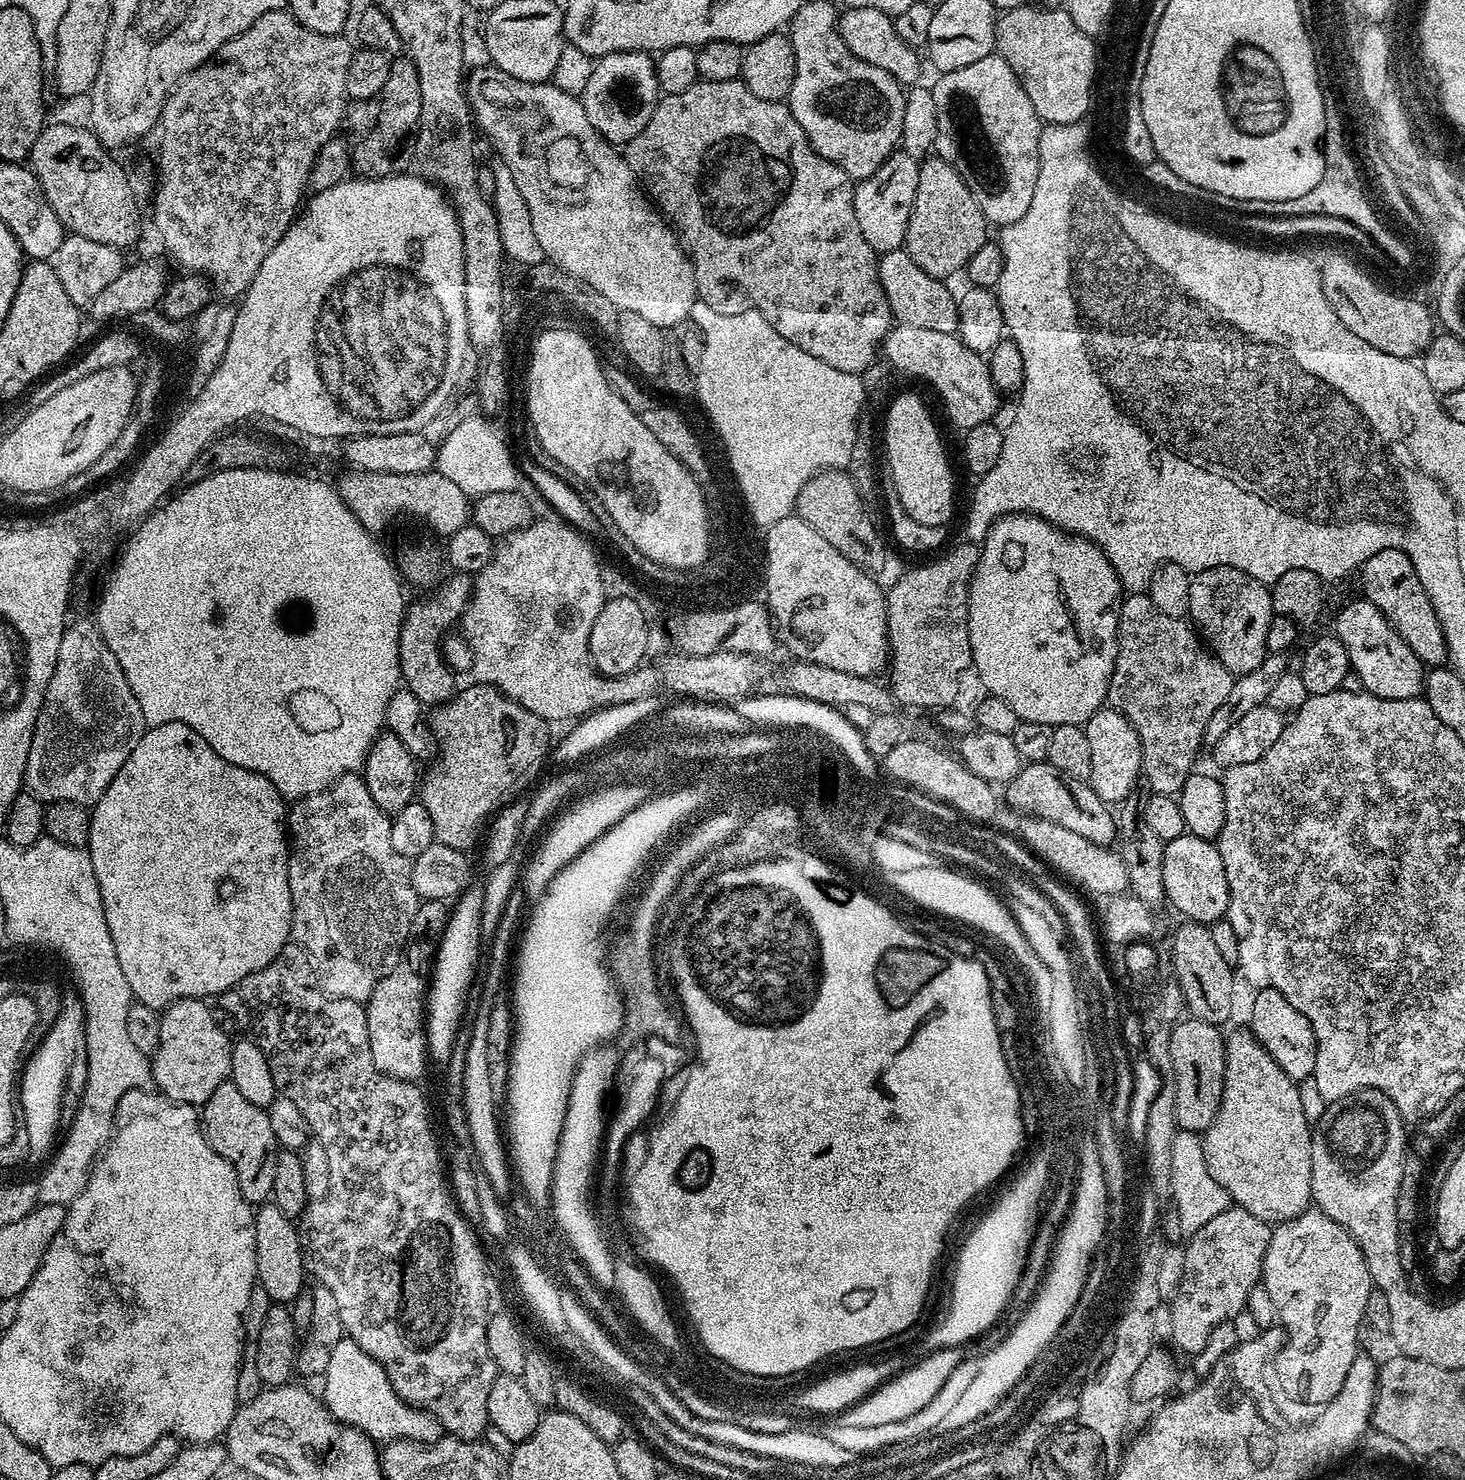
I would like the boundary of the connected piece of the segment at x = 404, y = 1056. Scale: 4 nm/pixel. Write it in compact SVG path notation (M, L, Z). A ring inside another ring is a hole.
M402 962L389 976L383 976L370 994L366 1002L368 1013L368 1033L370 1034L370 1054L374 1054L374 1066L378 1066L380 1072L392 1076L395 1080L419 1081L420 1075L430 1068L428 1059L428 1043L426 1042L426 993L429 981L426 972L408 962Z

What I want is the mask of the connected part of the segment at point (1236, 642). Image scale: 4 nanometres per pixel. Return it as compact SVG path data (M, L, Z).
M1211 568L1191 577L1188 593L1191 623L1233 677L1250 674L1250 670L1262 666L1265 656L1269 655L1266 634L1274 615L1269 585L1250 578L1250 574L1242 574L1242 570Z

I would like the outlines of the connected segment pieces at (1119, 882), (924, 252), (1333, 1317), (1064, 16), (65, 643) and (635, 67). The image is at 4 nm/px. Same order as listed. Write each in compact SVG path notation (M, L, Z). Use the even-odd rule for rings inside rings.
M1031 814L1025 815L1021 820L1024 821L1020 824L1019 839L1028 851L1043 861L1053 873L1061 877L1069 876L1073 881L1068 880L1073 885L1081 884L1082 887L1089 888L1094 895L1104 896L1103 898L1111 898L1129 891L1126 866L1119 851L1090 842L1082 838L1082 834L1074 834L1074 830L1066 830L1066 826L1053 820L1038 818Z
M935 154L920 161L918 170L918 194L914 194L914 206L906 230L903 251L926 274L937 278L949 278L955 272L963 273L970 258L978 254L983 244L989 243L990 225L982 214L980 203L966 182L942 157Z
M1309 1210L1289 1220L1281 1220L1272 1228L1272 1237L1266 1246L1262 1283L1274 1304L1279 1327L1284 1327L1288 1335L1288 1341L1279 1345L1276 1354L1284 1388L1303 1400L1330 1402L1334 1394L1342 1390L1344 1372L1350 1370L1356 1357L1366 1302L1374 1290L1358 1242L1354 1242L1350 1233L1338 1226L1334 1218L1319 1210Z
M1010 8L1001 11L996 21L995 51L1010 66L1010 70L1014 70L1022 90L1026 90L1044 124L1050 120L1073 120L1080 116L1087 104L1088 80L1091 79L1097 52L1093 37L1074 26L1074 18L1070 18L1067 10L1057 8Z
M91 619L80 620L77 624L69 623L62 634L62 646L58 646L58 662L54 666L54 678L50 678L50 686L44 695L42 710L38 714L38 722L34 726L34 738L30 738L30 758L26 758L24 788L39 800L44 801L45 805L54 802L74 802L91 806L98 798L102 798L106 786L110 786L110 782L114 782L114 774L118 774L118 770L122 770L122 762L126 762L126 758L130 758L130 750L134 750L134 746L138 746L138 738L142 738L144 731L146 731L146 725L142 718L142 706L138 706L138 698L134 698L134 690L130 690L130 682L126 682L126 674L122 674L122 666L118 666L118 658L114 658L114 650L110 650L110 646L106 646L100 629Z
M615 52L599 57L590 70L589 81L582 93L586 118L590 118L590 126L598 130L598 134L613 146L626 146L650 122L650 114L654 114L656 104L661 98L660 83L656 73L655 59L646 52Z

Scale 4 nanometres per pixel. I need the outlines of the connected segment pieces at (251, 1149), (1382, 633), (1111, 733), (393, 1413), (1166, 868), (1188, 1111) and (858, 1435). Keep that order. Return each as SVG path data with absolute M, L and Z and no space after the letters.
M226 1082L222 1086L218 1086L218 1090L214 1090L214 1094L210 1094L210 1098L202 1106L202 1127L204 1136L208 1139L208 1145L219 1156L226 1158L226 1162L230 1162L230 1166L238 1178L238 1186L242 1190L242 1198L246 1198L249 1204L253 1206L265 1203L274 1190L274 1166L276 1165L276 1153L278 1151L278 1145L273 1127L270 1126L270 1118L267 1111L254 1106L254 1102L249 1102L238 1091L238 1086L234 1086L231 1082Z
M1363 598L1350 601L1336 616L1334 635L1340 639L1342 646L1346 646L1350 669L1360 679L1359 687L1363 691L1387 700L1414 700L1423 693L1425 664L1396 633L1374 602Z
M1105 706L1099 712L1094 713L1087 724L1083 725L1086 739L1090 742L1090 783L1098 798L1102 798L1109 806L1116 806L1124 801L1130 793L1137 787L1136 779L1142 776L1143 766L1142 746L1139 742L1139 734L1134 726L1120 712L1112 707Z
M343 1338L334 1346L326 1373L327 1380L328 1393L323 1393L322 1399L330 1415L341 1424L364 1432L374 1442L412 1440L416 1444L433 1444L446 1435L438 1418L407 1404L393 1390L384 1367L350 1339Z
M1187 834L1167 841L1162 854L1162 882L1167 903L1172 903L1184 915L1185 921L1210 926L1215 920L1227 917L1230 890L1226 882L1226 866L1222 866L1222 854L1213 841Z
M1185 1018L1170 1034L1170 1062L1174 1066L1174 1118L1182 1132L1202 1134L1218 1114L1226 1070L1225 1033L1208 1020Z
M966 1356L962 1363L959 1363L958 1366L954 1368L953 1373L950 1374L950 1377L948 1377L948 1390L939 1392L939 1394L935 1396L933 1402L930 1402L928 1406L923 1407L922 1410L918 1410L917 1414L912 1414L910 1418L903 1419L902 1422L893 1422L892 1424L885 1424L873 1428L842 1426L837 1422L827 1422L822 1426L818 1426L818 1428L815 1429L815 1433L818 1437L826 1438L826 1440L835 1443L835 1445L841 1447L842 1450L849 1455L854 1456L854 1454L860 1454L856 1456L864 1456L867 1454L874 1454L890 1445L906 1444L906 1441L918 1438L930 1431L937 1431L940 1419L943 1419L944 1415L948 1415L948 1413L952 1412L955 1404L959 1403L959 1399L963 1397L963 1393L966 1391L965 1383L970 1380L975 1372L977 1363L975 1357Z

